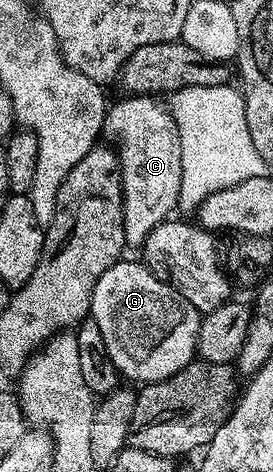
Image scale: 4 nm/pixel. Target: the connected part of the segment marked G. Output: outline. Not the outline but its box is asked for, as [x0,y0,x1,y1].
[90,258,202,382]

